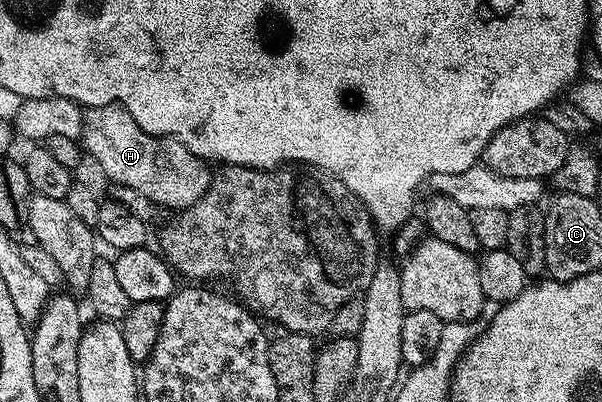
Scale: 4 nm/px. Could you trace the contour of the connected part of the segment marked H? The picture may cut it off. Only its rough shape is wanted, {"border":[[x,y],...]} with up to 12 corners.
{"border":[[120,104],[89,107],[81,141],[114,184],[186,210],[212,170]]}

